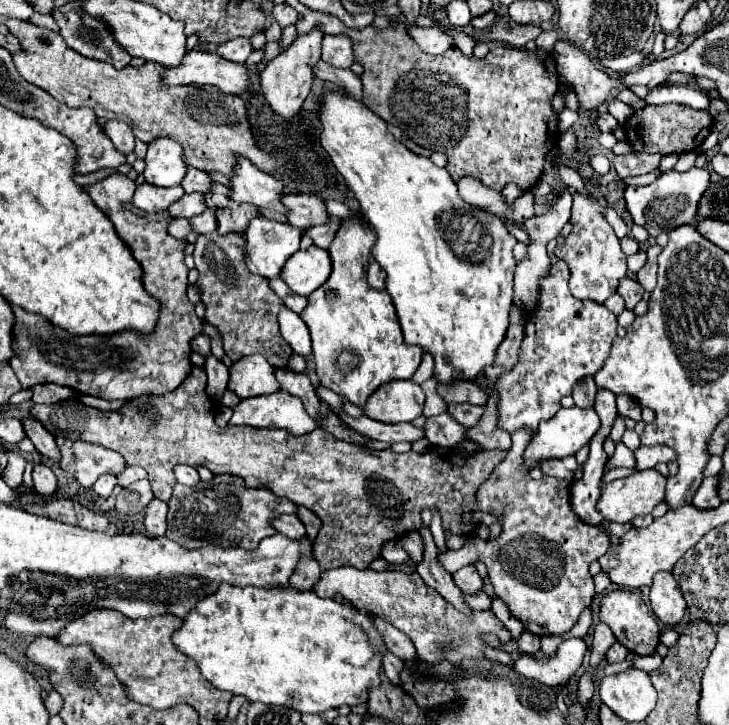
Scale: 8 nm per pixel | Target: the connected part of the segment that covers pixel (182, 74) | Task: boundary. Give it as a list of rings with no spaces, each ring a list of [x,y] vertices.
[[[190,50],[180,66],[164,72],[164,84],[210,84],[228,94],[242,94],[250,88],[250,70],[246,64],[222,60],[216,52]]]

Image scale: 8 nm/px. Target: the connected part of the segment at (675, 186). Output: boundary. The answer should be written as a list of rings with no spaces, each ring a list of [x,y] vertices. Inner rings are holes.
[[[690,168],[688,172],[664,172],[648,186],[628,186],[624,192],[626,206],[632,214],[632,220],[644,226],[650,236],[660,232],[672,232],[680,224],[694,224],[698,212],[698,200],[702,200],[706,188],[710,186],[710,172],[706,168]]]

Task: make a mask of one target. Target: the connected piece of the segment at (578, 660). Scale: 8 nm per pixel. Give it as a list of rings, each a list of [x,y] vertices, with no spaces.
[[[568,638],[560,644],[560,650],[554,656],[534,658],[522,654],[510,668],[514,674],[528,680],[538,680],[546,686],[558,686],[566,684],[574,676],[574,672],[582,666],[582,658],[588,650],[590,648],[584,638]]]

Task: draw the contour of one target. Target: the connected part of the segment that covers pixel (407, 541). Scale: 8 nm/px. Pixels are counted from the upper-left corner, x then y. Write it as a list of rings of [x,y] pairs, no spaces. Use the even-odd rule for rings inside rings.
[[[416,530],[404,534],[404,536],[402,536],[402,544],[404,544],[406,552],[410,554],[410,558],[412,558],[414,562],[420,562],[420,560],[422,560],[422,550],[424,550],[424,546],[422,546],[422,538],[420,538],[420,534],[418,534]]]

